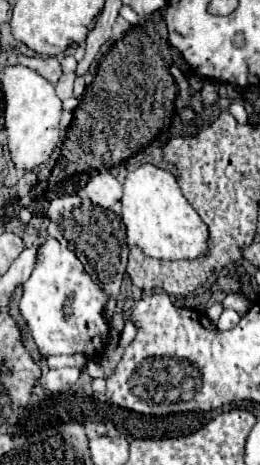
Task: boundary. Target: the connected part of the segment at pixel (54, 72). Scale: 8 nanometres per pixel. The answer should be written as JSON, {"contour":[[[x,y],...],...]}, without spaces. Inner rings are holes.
{"contour":[[[19,56],[19,64],[35,70],[43,78],[47,78],[51,84],[57,84],[57,80],[61,78],[61,64],[55,56],[35,56],[35,58]]]}

